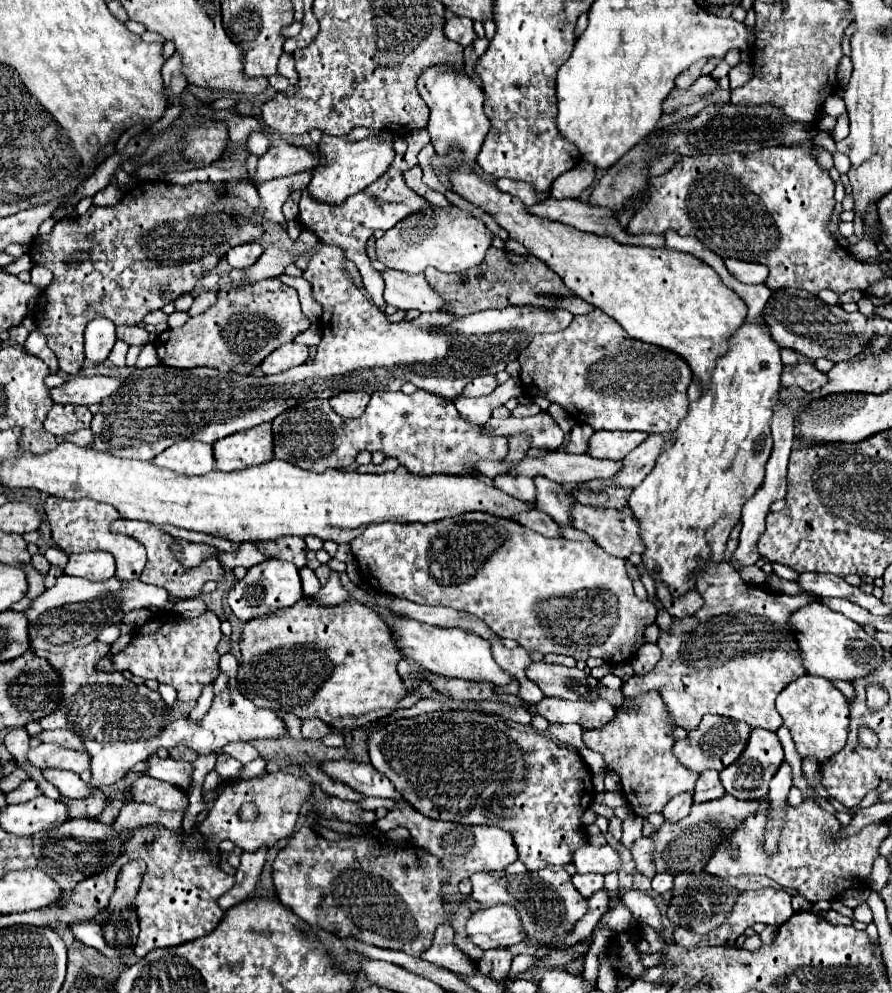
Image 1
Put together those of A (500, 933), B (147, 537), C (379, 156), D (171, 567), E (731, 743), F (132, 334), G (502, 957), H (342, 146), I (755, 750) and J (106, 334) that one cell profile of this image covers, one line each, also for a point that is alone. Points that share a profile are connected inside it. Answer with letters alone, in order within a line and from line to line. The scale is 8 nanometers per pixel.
A
B D
C H
E
F
G
I
J

